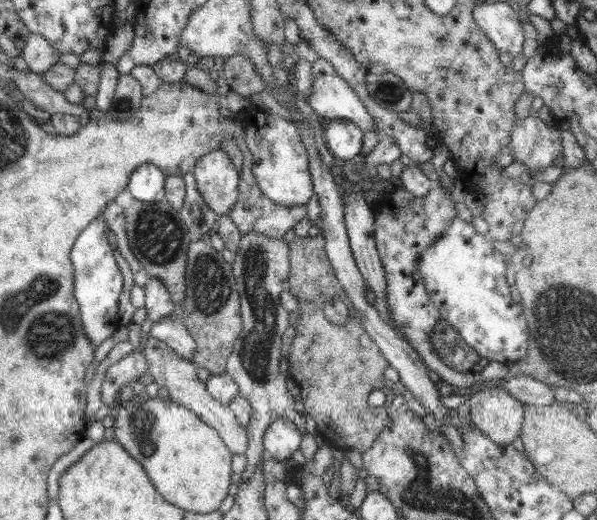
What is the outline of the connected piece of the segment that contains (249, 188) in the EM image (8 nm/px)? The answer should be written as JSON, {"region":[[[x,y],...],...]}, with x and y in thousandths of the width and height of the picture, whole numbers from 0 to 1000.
{"region":[[[409,313],[404,329],[400,329],[399,383],[382,412],[385,421],[399,435],[405,452],[424,444],[425,448],[437,448],[459,460],[471,460],[503,421],[514,417],[514,402],[513,392],[479,398],[477,394],[461,392],[456,385],[449,383],[434,363],[429,342],[424,338],[419,313]]]}

